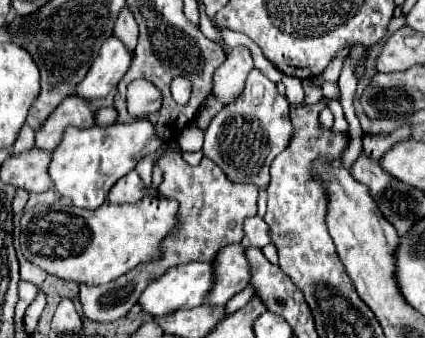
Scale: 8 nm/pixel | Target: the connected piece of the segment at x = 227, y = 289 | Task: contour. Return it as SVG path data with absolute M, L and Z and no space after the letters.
M230 244L218 250L216 266L218 284L214 284L214 290L210 292L210 298L206 302L212 306L224 306L234 294L242 292L252 278L244 244Z

